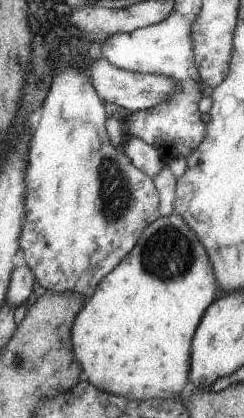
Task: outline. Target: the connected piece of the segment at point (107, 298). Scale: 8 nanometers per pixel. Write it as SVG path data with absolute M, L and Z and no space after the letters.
M175 212L168 216L159 216L155 221L147 225L137 245L127 254L127 257L123 261L119 262L119 265L115 269L111 270L111 273L108 273L99 282L95 293L87 299L83 309L79 311L77 317L74 319L71 330L71 341L74 354L82 367L81 381L89 382L100 390L127 398L131 401L175 398L182 393L190 381L191 348L195 330L207 307L217 299L217 293L219 293L220 289L213 266L211 265L211 260L207 253L205 253L205 247L199 241L200 239L195 235L195 232L185 223L183 216Z

